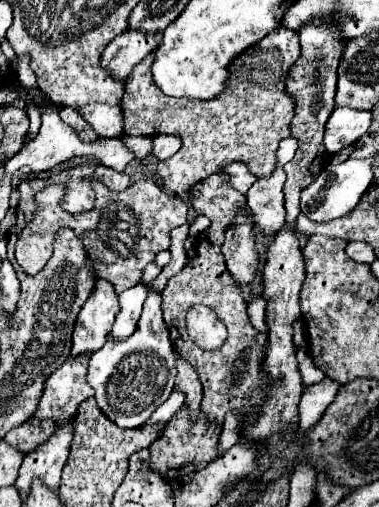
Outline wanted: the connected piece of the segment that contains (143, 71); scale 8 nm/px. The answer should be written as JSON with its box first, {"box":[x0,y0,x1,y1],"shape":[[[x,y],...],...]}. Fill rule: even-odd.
{"box":[120,26,298,196],"shape":[[[280,26],[230,64],[230,80],[218,98],[200,102],[170,98],[154,86],[150,74],[150,64],[154,62],[152,52],[134,66],[130,78],[126,80],[126,92],[120,100],[124,116],[122,132],[126,136],[176,134],[182,138],[182,150],[164,160],[158,168],[164,188],[176,192],[178,196],[188,194],[194,184],[232,162],[244,162],[258,178],[270,176],[276,168],[276,146],[288,136],[290,120],[294,116],[294,102],[284,90],[284,80],[298,56],[298,32],[290,32]]]}

